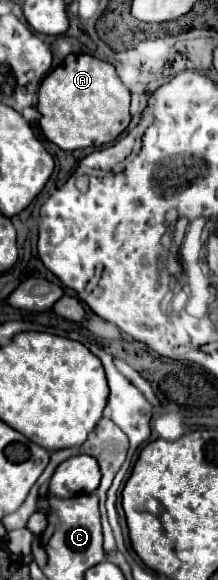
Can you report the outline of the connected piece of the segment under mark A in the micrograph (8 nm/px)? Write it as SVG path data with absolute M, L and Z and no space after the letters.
M70 54L58 68L54 68L44 82L40 84L38 94L38 110L42 114L40 128L44 136L54 142L62 150L76 150L76 148L90 148L90 146L104 146L114 142L130 124L130 90L120 82L116 70L110 62L98 60L88 54Z

